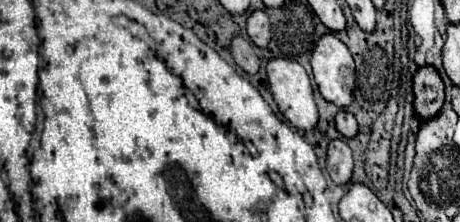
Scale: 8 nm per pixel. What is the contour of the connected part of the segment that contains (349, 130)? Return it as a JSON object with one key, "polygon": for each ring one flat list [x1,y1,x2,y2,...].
{"polygon":[[341,110,337,116,335,116,335,124,337,124,337,130,345,136,345,138,353,138,357,134,357,120,353,114]]}

